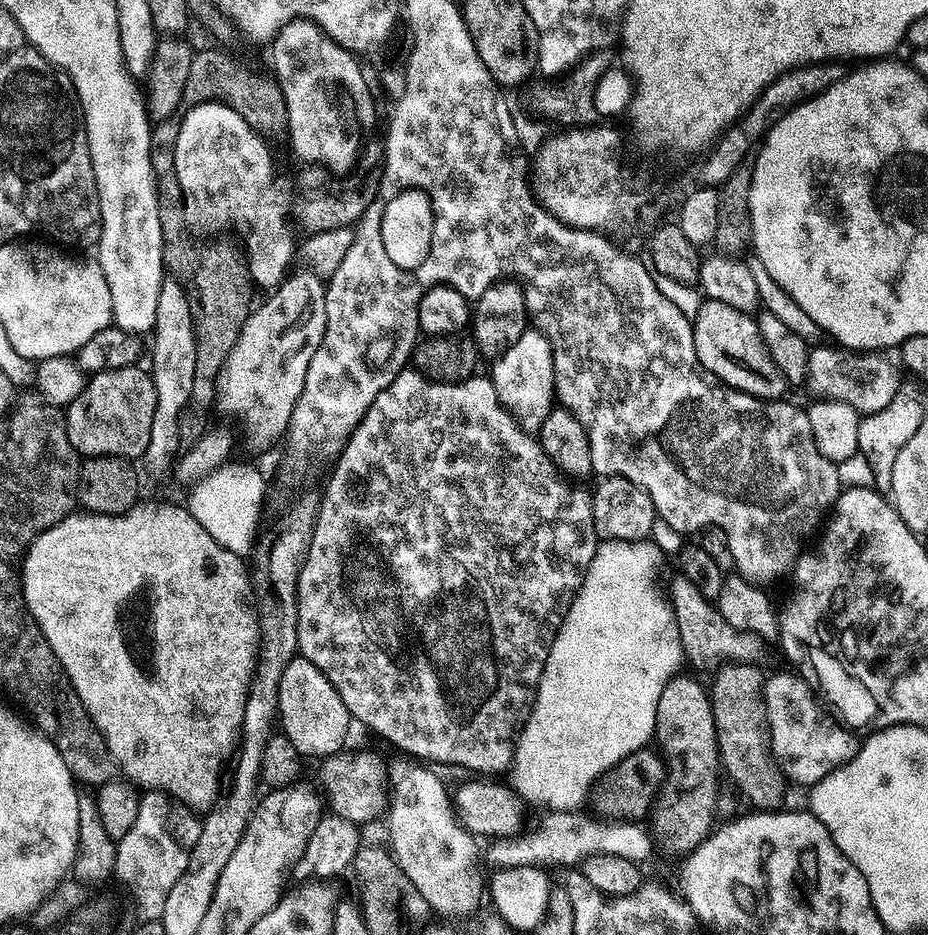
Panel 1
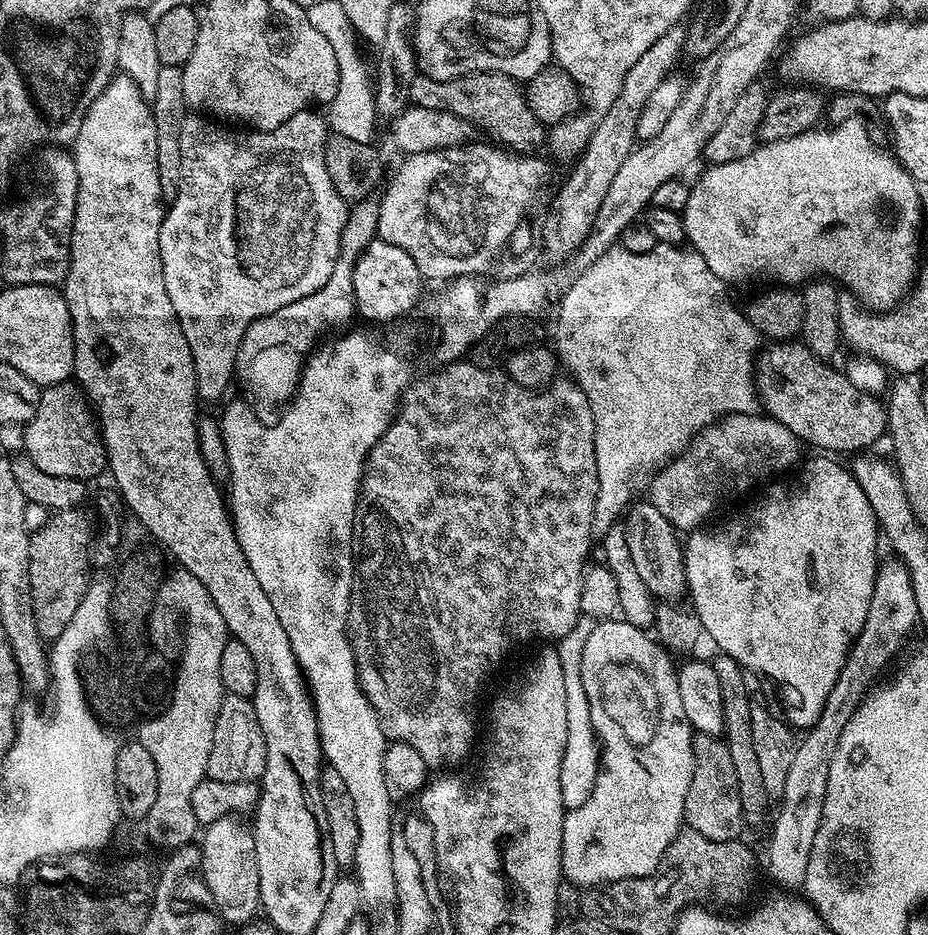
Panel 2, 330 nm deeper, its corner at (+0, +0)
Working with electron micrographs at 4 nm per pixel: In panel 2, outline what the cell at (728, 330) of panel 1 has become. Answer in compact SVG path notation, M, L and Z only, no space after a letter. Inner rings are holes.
M776 342L768 347L758 356L758 391L763 411L782 422L805 445L813 444L824 454L860 454L887 433L887 407L875 395L854 386L839 367L831 368L829 361L820 360L802 342Z

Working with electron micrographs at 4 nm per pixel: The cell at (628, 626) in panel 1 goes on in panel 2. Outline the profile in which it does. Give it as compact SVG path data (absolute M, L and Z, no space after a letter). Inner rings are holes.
M582 618L558 641L558 651L562 658L562 670L566 678L566 750L562 754L562 802L565 809L577 808L590 798L590 794L596 785L596 776L600 773L601 747L598 743L596 729L592 727L590 718L590 706L586 698L586 690L580 681L580 663L582 662L582 652L586 646L586 640L592 633L593 621Z

